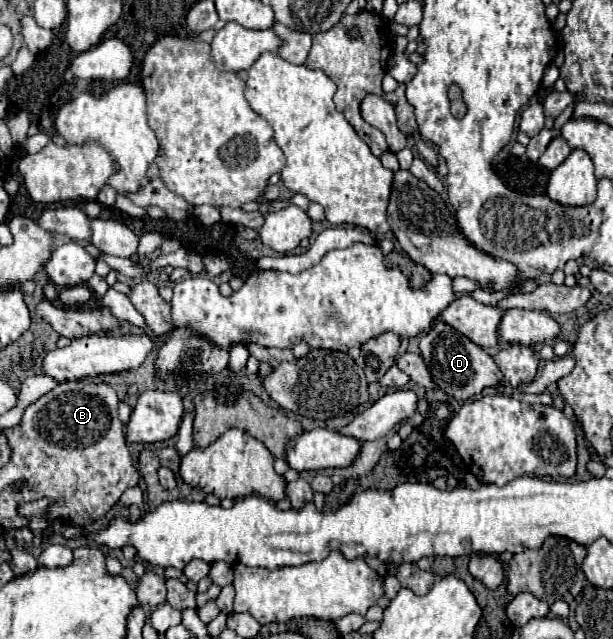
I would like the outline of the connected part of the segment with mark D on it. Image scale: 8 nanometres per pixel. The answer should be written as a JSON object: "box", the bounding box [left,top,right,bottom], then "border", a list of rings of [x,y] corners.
{"box":[420,319,504,399],"border":[[[440,319],[434,321],[432,329],[422,337],[420,351],[422,351],[422,357],[424,357],[424,361],[426,361],[428,369],[430,369],[432,379],[436,381],[436,385],[442,391],[446,391],[448,395],[452,395],[454,399],[476,397],[484,389],[504,383],[504,375],[500,373],[494,357],[488,355],[476,343],[472,343],[466,335],[452,329],[448,323],[444,323]]]}

